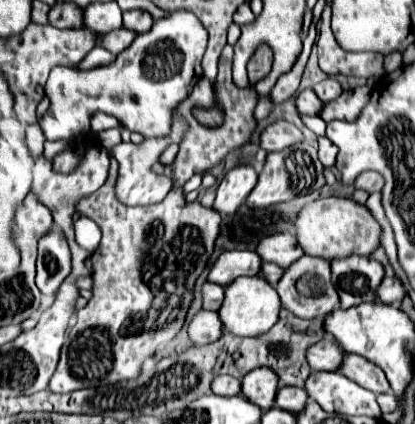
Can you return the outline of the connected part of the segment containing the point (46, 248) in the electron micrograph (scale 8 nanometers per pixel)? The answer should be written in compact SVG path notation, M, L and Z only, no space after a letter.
M54 227L38 241L36 285L46 295L56 295L62 281L70 275L72 255L62 229Z

